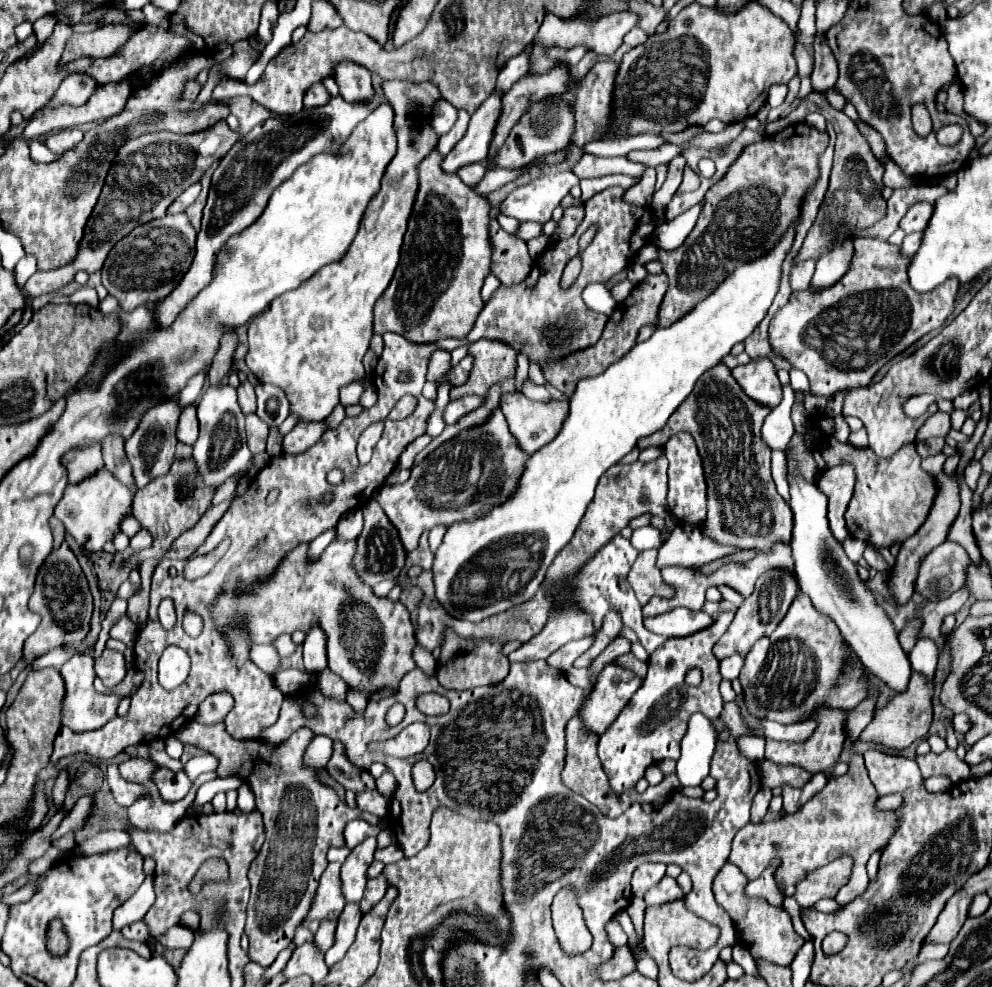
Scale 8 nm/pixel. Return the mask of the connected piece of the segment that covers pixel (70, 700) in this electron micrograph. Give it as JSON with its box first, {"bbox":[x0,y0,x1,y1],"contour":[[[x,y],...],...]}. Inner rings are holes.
{"bbox":[58,654,118,732],"contour":[[[90,654],[72,656],[62,668],[58,668],[60,676],[64,676],[64,708],[62,708],[62,726],[72,728],[72,732],[90,732],[98,730],[106,722],[116,716],[118,702],[114,696],[102,696],[94,690],[94,660]]]}

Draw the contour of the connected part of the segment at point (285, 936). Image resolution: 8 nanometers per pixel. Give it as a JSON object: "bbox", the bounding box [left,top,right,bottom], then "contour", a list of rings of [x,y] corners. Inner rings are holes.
{"bbox":[176,720,370,968],"contour":[[[192,720],[180,728],[176,736],[182,744],[190,742],[214,754],[220,760],[218,776],[240,776],[256,796],[256,810],[262,814],[266,840],[248,870],[252,892],[246,936],[250,938],[250,960],[268,968],[276,956],[292,944],[296,928],[304,922],[304,916],[308,916],[318,880],[328,866],[328,848],[344,846],[346,824],[354,818],[370,818],[370,814],[346,806],[332,788],[316,780],[312,768],[302,766],[304,750],[314,738],[308,728],[300,728],[284,744],[274,748],[268,748],[260,740],[230,738],[224,722],[204,726]]]}

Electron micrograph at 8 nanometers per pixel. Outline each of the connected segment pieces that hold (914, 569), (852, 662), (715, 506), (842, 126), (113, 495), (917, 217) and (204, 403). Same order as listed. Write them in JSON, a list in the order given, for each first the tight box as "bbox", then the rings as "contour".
[{"bbox":[888,454,960,604],"contour":[[[936,454],[936,456],[930,456],[930,458],[922,460],[922,468],[924,468],[924,472],[930,472],[934,476],[938,492],[936,492],[936,504],[932,504],[932,512],[928,512],[928,520],[924,522],[924,526],[918,528],[918,532],[914,536],[910,536],[908,540],[902,542],[900,552],[896,556],[896,564],[894,564],[892,580],[890,580],[888,588],[890,588],[892,598],[896,602],[900,602],[900,604],[906,604],[910,600],[910,596],[914,594],[914,582],[916,582],[922,558],[928,556],[928,552],[932,552],[932,548],[940,546],[946,540],[946,534],[948,534],[952,522],[956,520],[958,510],[960,510],[960,484],[958,484],[958,476],[956,474],[954,476],[944,474],[944,462],[946,462],[944,454]]]},{"bbox":[740,594,868,724],"contour":[[[798,594],[796,600],[792,602],[792,608],[788,610],[788,616],[784,616],[784,620],[772,632],[772,636],[758,640],[746,654],[740,672],[740,684],[744,690],[744,704],[754,716],[774,720],[778,724],[792,724],[792,722],[802,722],[820,708],[836,708],[836,710],[856,708],[868,696],[868,680],[862,676],[864,668],[860,660],[852,654],[848,644],[844,644],[836,624],[826,616],[822,616],[812,606],[808,596]]]},{"bbox":[638,364,792,552],"contour":[[[726,364],[704,372],[692,390],[692,396],[680,404],[676,416],[656,432],[656,436],[640,438],[638,448],[662,448],[676,432],[688,432],[698,444],[698,452],[704,464],[704,478],[708,480],[708,516],[704,524],[704,536],[718,544],[756,548],[768,552],[772,544],[790,544],[792,538],[792,510],[784,498],[776,492],[770,474],[770,450],[762,440],[760,428],[764,416],[772,408],[756,404],[744,394],[740,384],[730,374]]]},{"bbox":[768,92,886,262],"contour":[[[810,92],[800,106],[786,116],[782,122],[772,122],[768,124],[768,132],[780,132],[782,128],[804,120],[810,112],[820,112],[826,120],[832,122],[836,136],[838,136],[838,148],[834,152],[834,166],[830,172],[830,186],[828,192],[824,196],[824,202],[818,210],[818,218],[812,226],[812,230],[808,232],[808,238],[804,240],[804,246],[798,254],[798,262],[800,260],[808,260],[808,258],[820,258],[824,254],[828,254],[836,244],[844,242],[846,238],[852,236],[854,230],[864,230],[872,224],[876,224],[878,220],[882,220],[886,216],[886,200],[882,200],[880,190],[882,190],[882,164],[874,158],[868,142],[864,140],[864,136],[858,132],[854,120],[850,120],[846,114],[842,114],[840,110],[832,108],[822,94],[818,92]]]},{"bbox":[54,466,134,554],"contour":[[[102,466],[100,472],[94,472],[92,476],[88,476],[88,480],[82,480],[82,484],[66,486],[62,500],[54,510],[54,516],[65,524],[66,532],[70,532],[80,546],[104,546],[105,552],[115,554],[114,544],[108,540],[112,540],[116,532],[120,532],[124,516],[128,516],[132,510],[132,500],[134,490],[126,484],[120,484],[120,480],[116,480],[116,476],[112,476],[112,472]]]},{"bbox":[900,202,934,234],"contour":[[[918,202],[918,204],[914,204],[914,206],[906,212],[906,216],[900,220],[900,228],[902,228],[906,234],[922,232],[922,230],[928,226],[928,220],[932,218],[932,212],[934,212],[934,204]]]},{"bbox":[194,384,258,488],"contour":[[[230,384],[220,386],[208,386],[202,400],[196,404],[198,410],[198,422],[200,422],[200,436],[194,444],[194,460],[198,464],[202,480],[210,488],[220,488],[226,478],[244,472],[252,480],[258,470],[252,466],[252,452],[246,444],[246,432],[244,432],[244,414],[236,400],[236,388]]]}]

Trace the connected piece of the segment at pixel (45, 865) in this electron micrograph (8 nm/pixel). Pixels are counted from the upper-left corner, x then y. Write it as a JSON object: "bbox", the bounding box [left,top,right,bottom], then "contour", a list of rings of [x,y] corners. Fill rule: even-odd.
{"bbox":[30,854,52,876],"contour":[[[46,854],[46,856],[42,856],[40,860],[34,860],[32,864],[30,864],[30,874],[34,874],[34,876],[40,876],[40,874],[44,874],[50,866],[52,866],[52,858]]]}

